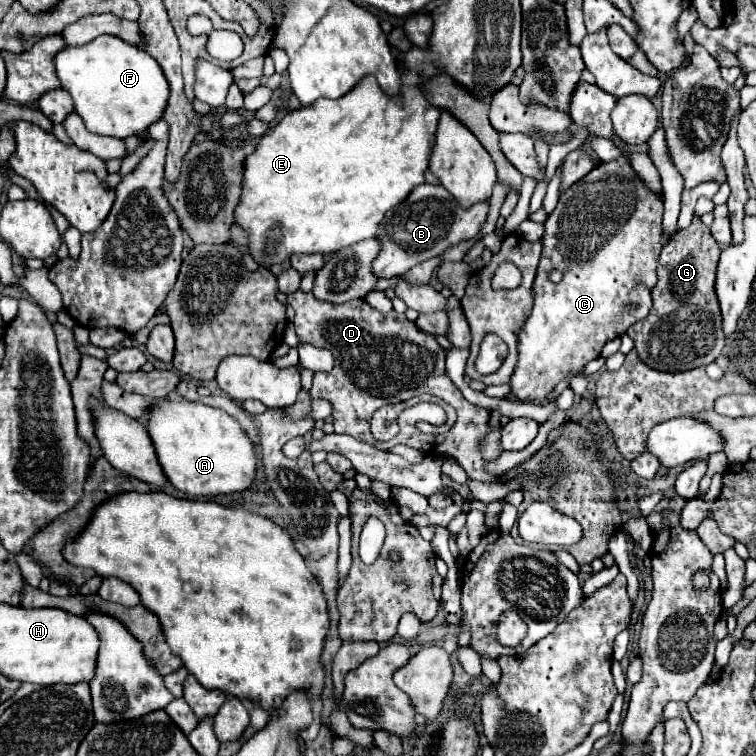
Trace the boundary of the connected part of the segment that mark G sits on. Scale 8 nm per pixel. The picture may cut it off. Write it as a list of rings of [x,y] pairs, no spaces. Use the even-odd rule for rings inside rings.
[[[691,223],[687,229],[679,229],[677,235],[665,243],[657,275],[659,281],[653,287],[653,309],[649,315],[627,329],[635,341],[639,359],[667,373],[691,371],[713,363],[725,347],[725,333],[721,325],[721,309],[715,293],[715,271],[721,249],[711,237],[709,227],[703,223]],[[699,307],[699,309],[685,309]]]

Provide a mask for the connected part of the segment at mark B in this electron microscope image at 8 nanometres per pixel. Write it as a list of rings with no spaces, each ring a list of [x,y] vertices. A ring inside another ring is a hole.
[[[421,183],[417,185],[409,197],[399,203],[395,209],[389,209],[385,219],[379,223],[377,241],[379,253],[371,263],[371,271],[377,279],[393,279],[405,275],[411,267],[441,255],[445,249],[461,243],[477,239],[479,231],[487,223],[489,199],[479,201],[471,207],[463,207],[443,185]]]

